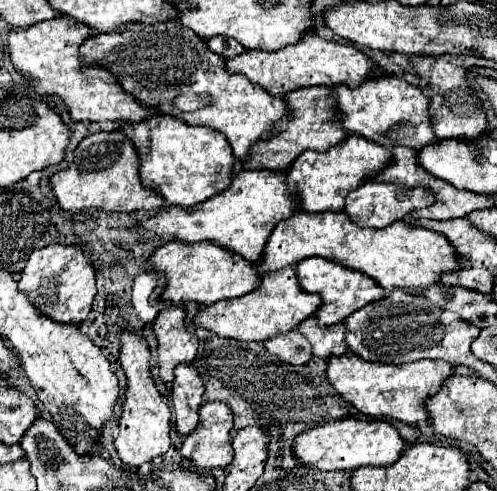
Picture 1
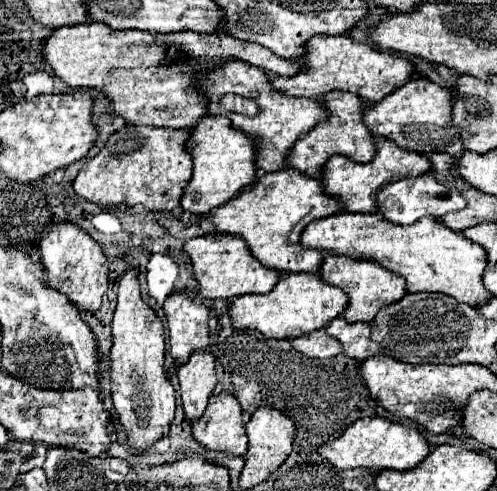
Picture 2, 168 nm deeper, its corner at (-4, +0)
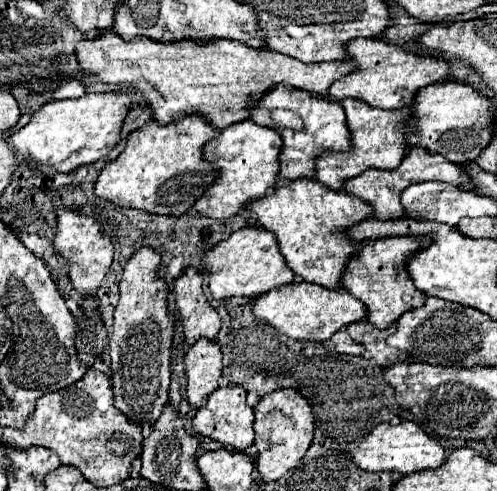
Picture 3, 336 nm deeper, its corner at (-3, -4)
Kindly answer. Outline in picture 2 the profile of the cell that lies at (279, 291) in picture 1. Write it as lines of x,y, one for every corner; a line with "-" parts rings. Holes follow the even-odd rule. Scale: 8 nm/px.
282,273
278,285
266,295
240,295
230,303
230,317
238,329
256,329
266,337
296,339
324,329
348,307
348,295
314,273

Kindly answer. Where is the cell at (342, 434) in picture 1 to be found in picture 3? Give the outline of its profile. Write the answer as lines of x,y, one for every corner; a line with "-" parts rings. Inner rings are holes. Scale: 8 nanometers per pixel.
401,421
397,425
379,423
369,435
349,443
347,453
355,467
363,471
397,471
401,475
411,475
421,469
437,469
445,461
445,449
413,421

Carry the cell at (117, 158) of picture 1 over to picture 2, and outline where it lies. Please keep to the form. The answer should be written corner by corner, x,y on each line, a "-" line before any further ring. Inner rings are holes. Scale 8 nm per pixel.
136,127
116,131
106,147
74,179
74,191
98,205
144,205
148,211
172,211
180,205
184,189
192,177
192,157
186,149
188,129

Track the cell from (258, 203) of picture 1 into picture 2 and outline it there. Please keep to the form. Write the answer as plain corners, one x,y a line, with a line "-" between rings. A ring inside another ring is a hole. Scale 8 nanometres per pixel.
286,167
276,173
264,173
252,189
240,191
226,205
210,211
218,233
240,235
250,245
252,255
266,267
282,273
318,273
324,261
322,251
300,245
300,235
310,221
344,211
340,199
330,197
318,179

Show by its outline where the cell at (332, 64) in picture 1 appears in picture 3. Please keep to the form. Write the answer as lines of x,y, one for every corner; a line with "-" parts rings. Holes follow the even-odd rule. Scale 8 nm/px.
353,39
351,43
347,43
347,59
355,63
355,69
349,75
345,75
341,81
337,79
335,83
331,83
327,91
327,99
341,101
345,97
355,97
379,109
409,107
409,103
413,101
413,95
421,87
427,87
439,79
445,79
449,69
443,59
405,53
401,47
383,43
381,39

